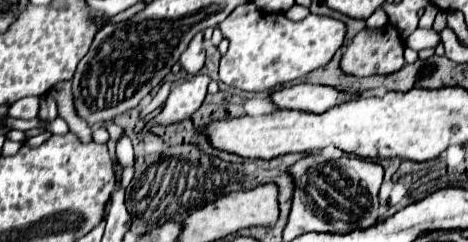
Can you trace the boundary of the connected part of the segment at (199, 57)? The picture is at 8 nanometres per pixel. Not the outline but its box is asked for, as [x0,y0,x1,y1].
[179,34,205,76]

